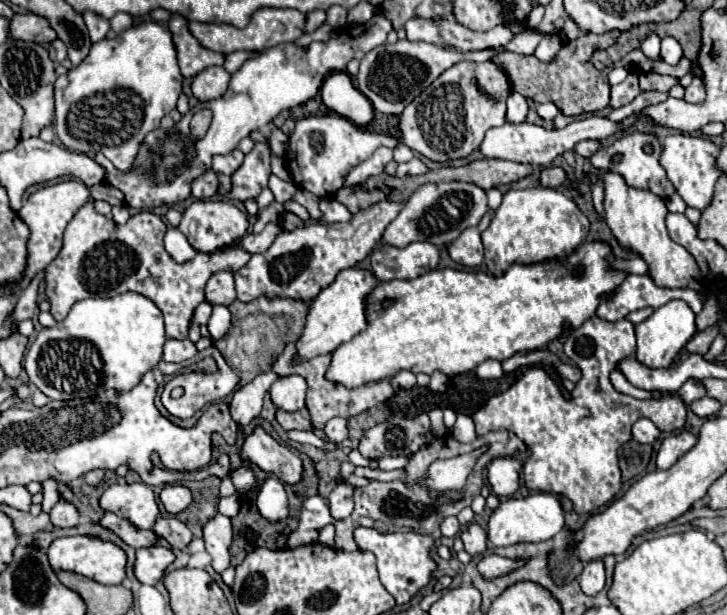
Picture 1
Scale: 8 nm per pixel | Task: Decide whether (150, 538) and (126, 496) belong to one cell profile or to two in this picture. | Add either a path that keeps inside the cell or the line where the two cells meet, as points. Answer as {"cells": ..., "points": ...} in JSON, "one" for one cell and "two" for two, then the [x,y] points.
{"cells":"two","points":[[105,511],[113,512],[129,520],[130,524],[134,525],[134,528],[142,530],[153,529]]}

